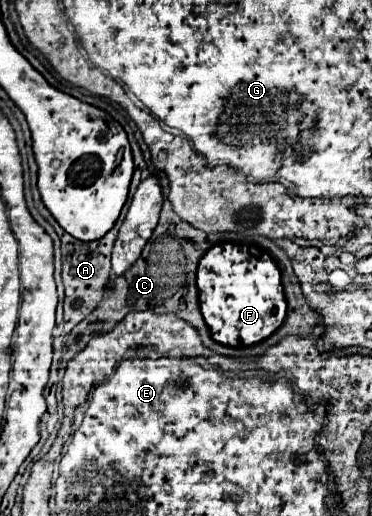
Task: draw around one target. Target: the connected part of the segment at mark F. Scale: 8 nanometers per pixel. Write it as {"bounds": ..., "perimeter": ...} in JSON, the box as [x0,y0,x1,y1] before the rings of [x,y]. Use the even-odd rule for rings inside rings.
{"bounds":[197,241,287,347],"perimeter":[[[229,241],[213,245],[199,261],[197,287],[205,323],[209,325],[213,339],[223,345],[247,347],[267,339],[281,327],[287,313],[279,265],[265,251],[257,255],[251,253],[249,245]]]}

